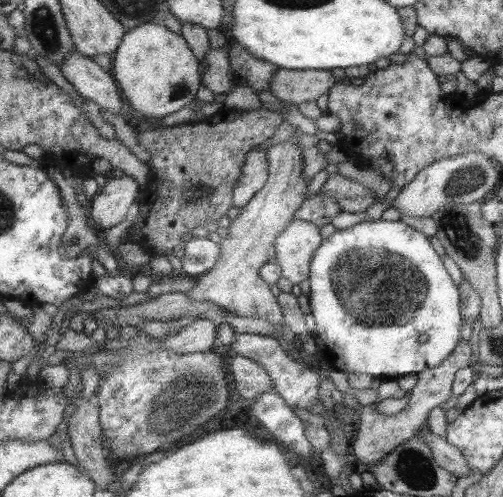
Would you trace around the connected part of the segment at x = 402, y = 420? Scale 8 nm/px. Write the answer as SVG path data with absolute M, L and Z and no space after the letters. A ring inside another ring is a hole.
M460 340L453 352L448 357L445 357L437 368L425 369L424 372L418 373L418 382L410 390L408 401L404 403L404 409L397 414L391 416L381 415L375 410L373 404L360 405L356 410L359 423L356 438L352 441L351 453L356 456L362 467L366 467L368 470L379 463L381 459L385 459L389 453L393 452L393 449L398 448L406 440L410 440L414 435L417 435L421 425L426 423L431 409L453 397L452 392L450 392L450 385L452 385L454 373L458 369L462 369L462 367L472 365L473 359L470 341Z

